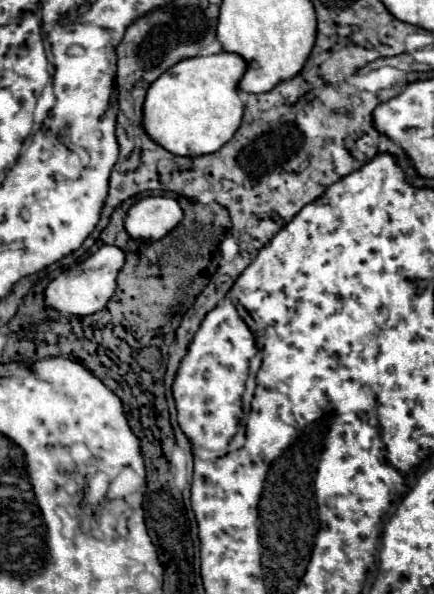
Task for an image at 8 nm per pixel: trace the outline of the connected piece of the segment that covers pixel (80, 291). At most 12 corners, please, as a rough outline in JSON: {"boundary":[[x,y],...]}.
{"boundary":[[102,245],[44,289],[48,307],[92,315],[116,291],[124,253]]}

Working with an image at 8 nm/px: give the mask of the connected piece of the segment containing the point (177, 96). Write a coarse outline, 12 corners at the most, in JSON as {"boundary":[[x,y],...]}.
{"boundary":[[178,61],[146,91],[166,151],[218,151],[242,123],[246,61]]}

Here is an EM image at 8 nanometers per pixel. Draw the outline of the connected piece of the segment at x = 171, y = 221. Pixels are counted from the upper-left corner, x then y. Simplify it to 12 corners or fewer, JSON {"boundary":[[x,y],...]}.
{"boundary":[[150,195],[128,209],[124,229],[158,241],[184,213],[176,199]]}

